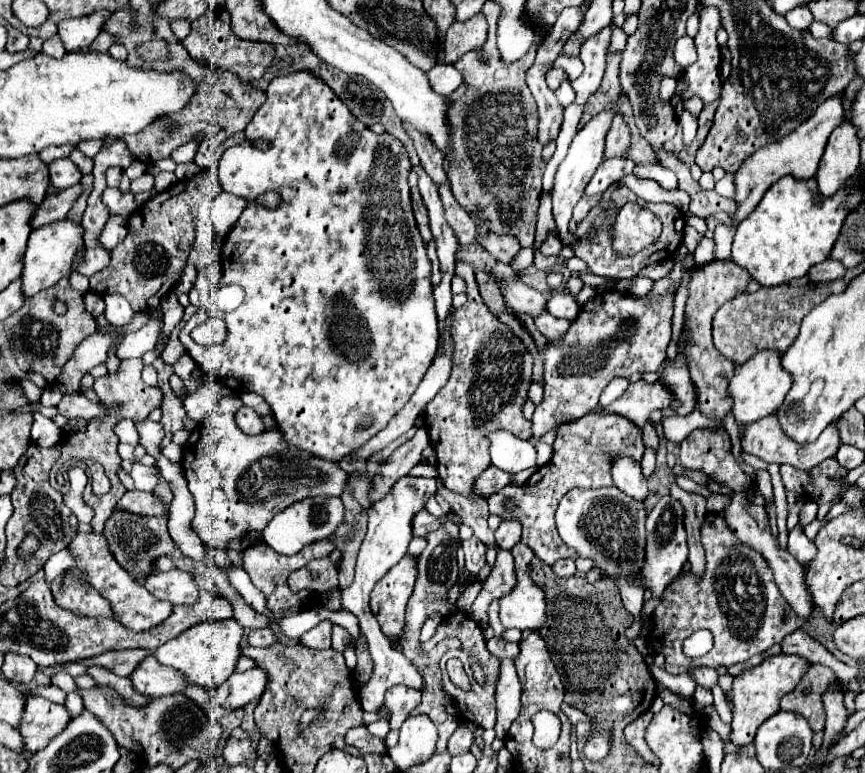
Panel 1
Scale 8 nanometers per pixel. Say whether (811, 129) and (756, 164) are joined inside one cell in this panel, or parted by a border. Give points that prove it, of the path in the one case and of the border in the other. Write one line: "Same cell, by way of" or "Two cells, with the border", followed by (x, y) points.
Same cell, by way of (787, 151)

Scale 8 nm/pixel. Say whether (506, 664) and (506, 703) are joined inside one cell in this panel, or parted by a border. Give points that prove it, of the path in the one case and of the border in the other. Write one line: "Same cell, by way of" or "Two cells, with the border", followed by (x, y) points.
Same cell, by way of (511, 690)

